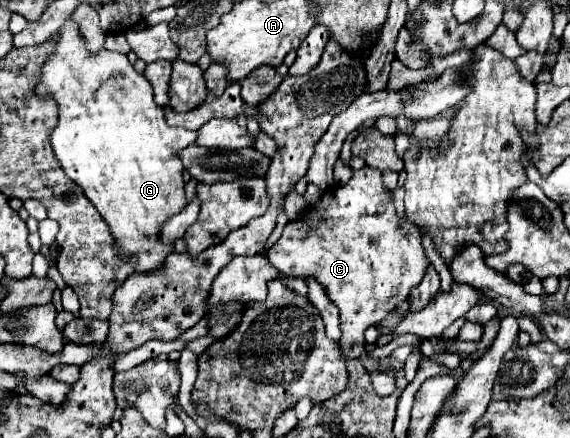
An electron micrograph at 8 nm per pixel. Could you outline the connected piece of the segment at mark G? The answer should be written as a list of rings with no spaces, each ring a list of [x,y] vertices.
[[[67,19],[53,37],[55,49],[39,67],[39,81],[35,85],[35,95],[41,99],[55,99],[59,107],[59,121],[49,135],[53,153],[65,175],[83,189],[87,199],[103,215],[123,253],[137,259],[135,271],[153,271],[173,251],[173,245],[159,243],[159,227],[185,207],[183,165],[175,153],[191,145],[197,139],[197,131],[169,127],[163,117],[163,107],[153,101],[151,83],[133,69],[127,55],[107,49],[89,53],[87,41],[73,19]]]

